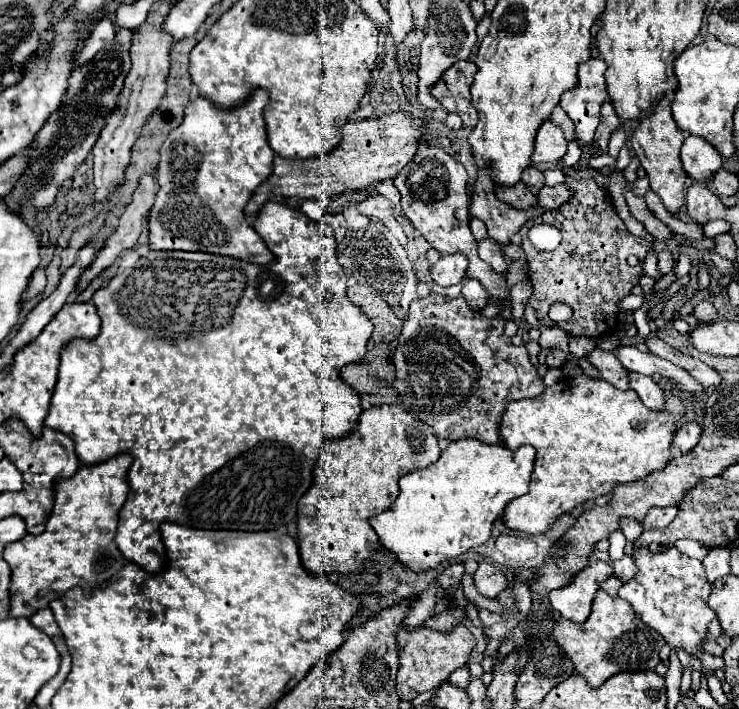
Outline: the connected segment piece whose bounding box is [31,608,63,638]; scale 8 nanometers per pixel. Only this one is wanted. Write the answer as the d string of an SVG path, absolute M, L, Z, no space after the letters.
M47 608L47 610L39 610L37 614L33 614L31 616L31 624L35 626L35 628L39 628L41 632L45 632L45 634L49 634L49 636L59 636L59 638L63 638L61 636L61 630L59 630L59 626L57 626L57 622L55 622L55 618L53 618L53 612Z

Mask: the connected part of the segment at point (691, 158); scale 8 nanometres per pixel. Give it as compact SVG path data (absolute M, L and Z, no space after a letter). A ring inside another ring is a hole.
M687 136L681 148L681 162L687 176L695 182L709 182L711 174L721 168L719 152L699 136Z

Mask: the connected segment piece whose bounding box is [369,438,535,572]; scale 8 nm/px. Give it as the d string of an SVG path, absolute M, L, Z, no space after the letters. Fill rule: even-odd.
M477 440L451 442L433 466L405 474L399 480L399 496L389 510L369 518L369 524L395 560L409 572L427 572L457 558L491 536L493 522L517 496L527 494L533 472L535 448L521 446L517 452Z

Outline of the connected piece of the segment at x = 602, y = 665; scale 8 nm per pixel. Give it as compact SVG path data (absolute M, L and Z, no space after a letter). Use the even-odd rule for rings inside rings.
M603 590L595 594L593 612L583 624L559 618L553 628L553 636L573 660L575 674L583 674L589 686L593 688L601 686L607 678L619 672L653 670L659 664L659 650L665 644L663 638L655 634L655 630L651 630L645 622L639 622L639 618L635 618L635 610L631 610L629 602L613 598Z

